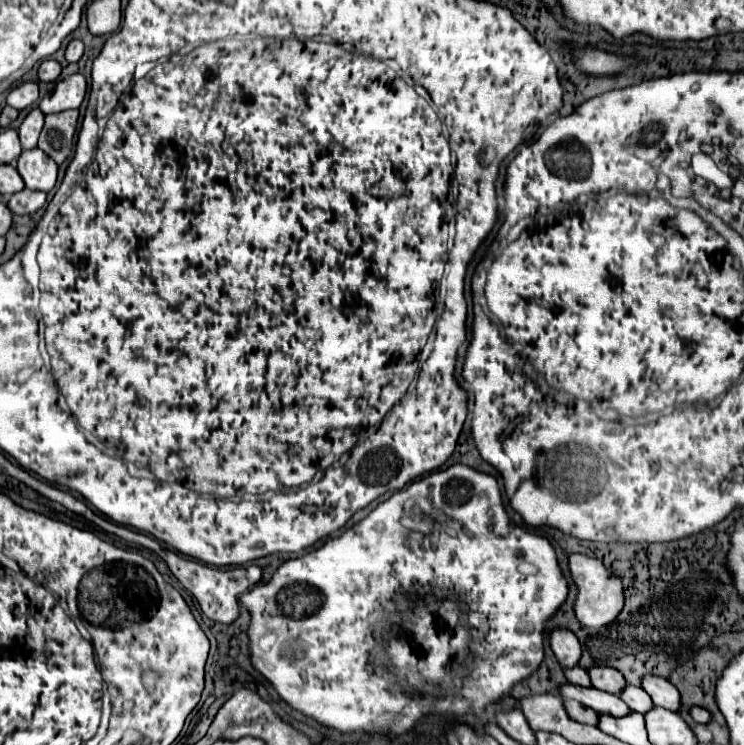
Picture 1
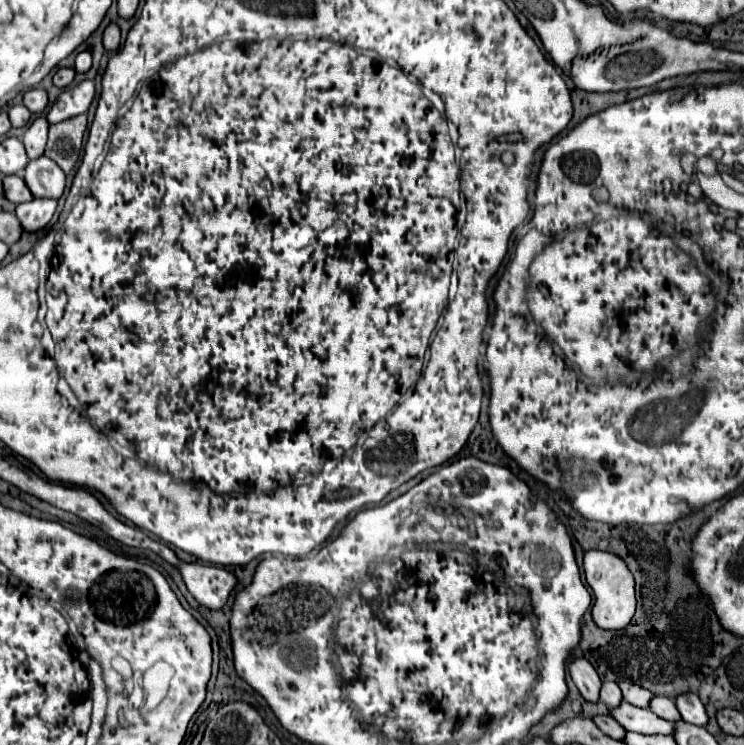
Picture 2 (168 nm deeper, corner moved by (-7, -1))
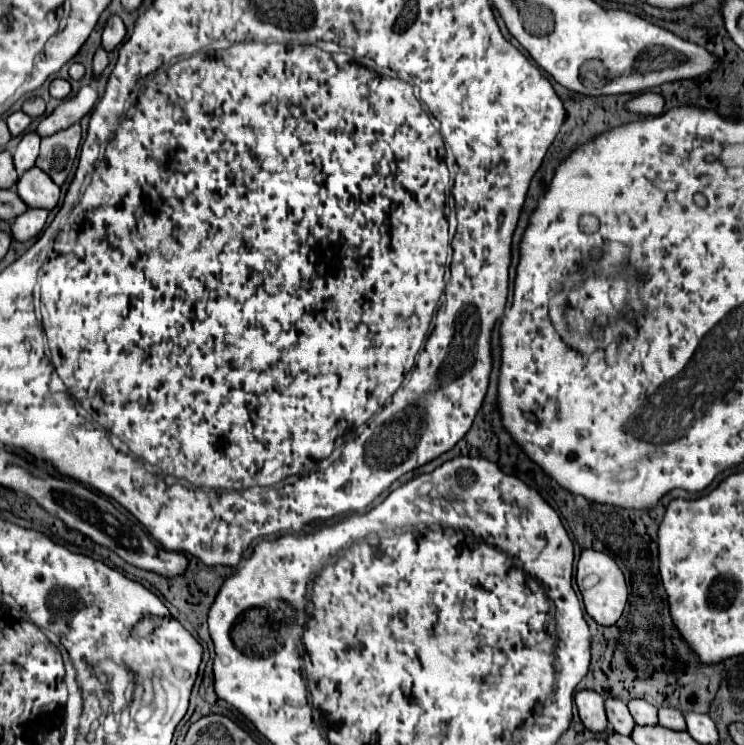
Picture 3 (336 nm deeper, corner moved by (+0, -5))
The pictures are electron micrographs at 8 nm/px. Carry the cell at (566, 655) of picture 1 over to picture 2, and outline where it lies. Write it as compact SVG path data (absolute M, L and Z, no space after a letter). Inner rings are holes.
M576 658L572 664L570 664L570 674L572 674L572 680L574 684L578 686L582 698L586 702L600 702L600 688L602 688L602 680L598 678L596 670L592 668L592 664L584 658Z

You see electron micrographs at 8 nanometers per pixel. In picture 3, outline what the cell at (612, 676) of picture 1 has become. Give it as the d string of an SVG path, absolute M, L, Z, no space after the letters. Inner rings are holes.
M631 698L627 702L627 708L637 724L657 724L657 708L643 698Z

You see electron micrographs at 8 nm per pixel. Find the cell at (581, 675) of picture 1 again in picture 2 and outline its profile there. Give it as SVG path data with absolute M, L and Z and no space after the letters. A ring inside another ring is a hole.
M604 682L602 692L600 692L600 700L604 704L608 704L610 708L618 708L622 702L622 692L620 692L618 684L616 682Z

